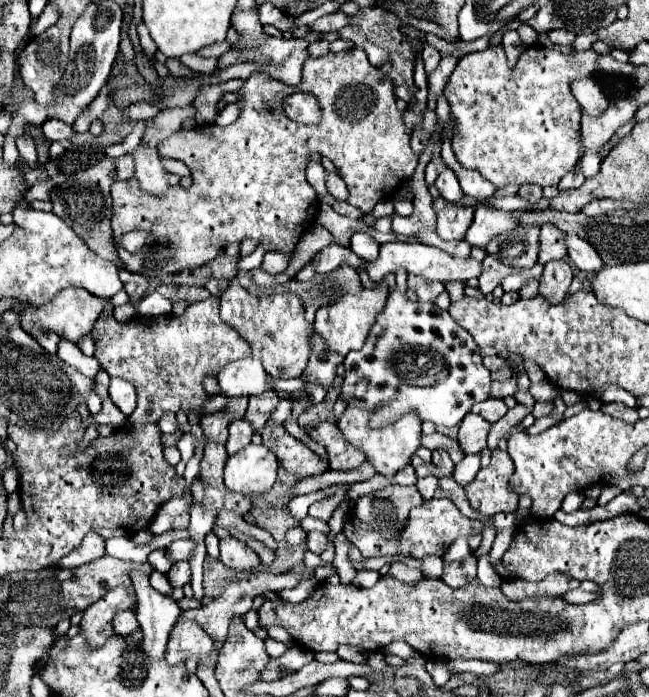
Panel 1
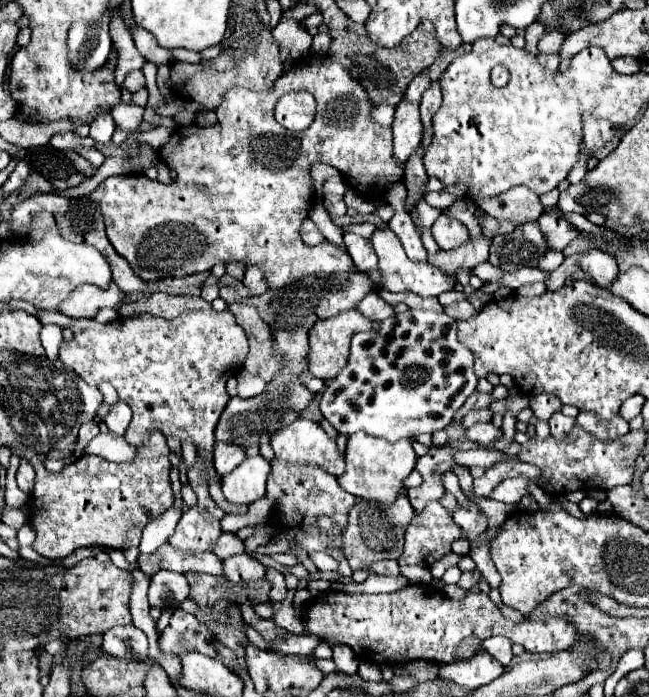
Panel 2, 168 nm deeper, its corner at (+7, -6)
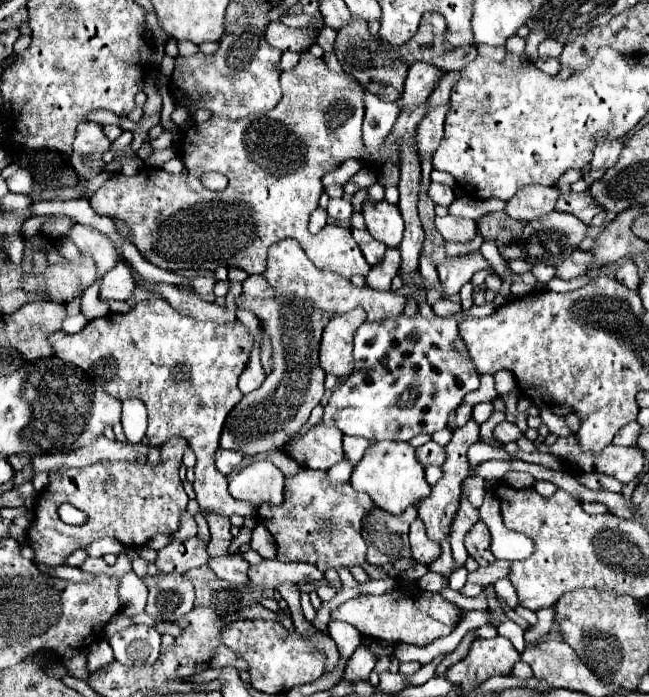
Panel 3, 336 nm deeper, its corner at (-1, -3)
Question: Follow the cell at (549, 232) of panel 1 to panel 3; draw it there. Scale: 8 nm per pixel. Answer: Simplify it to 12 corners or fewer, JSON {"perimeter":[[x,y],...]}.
{"perimeter":[[587,192],[563,194],[555,210],[573,214],[589,226],[601,208]]}

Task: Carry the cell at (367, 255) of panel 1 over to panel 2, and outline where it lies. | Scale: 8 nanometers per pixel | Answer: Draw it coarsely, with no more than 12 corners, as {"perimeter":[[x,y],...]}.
{"perimeter":[[343,233],[343,243],[359,271],[377,269],[369,239]]}

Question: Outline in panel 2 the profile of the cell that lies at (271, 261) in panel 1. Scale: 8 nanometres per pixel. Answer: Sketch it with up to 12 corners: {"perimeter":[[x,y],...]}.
{"perimeter":[[247,267],[243,285],[251,295],[267,291],[261,269]]}

